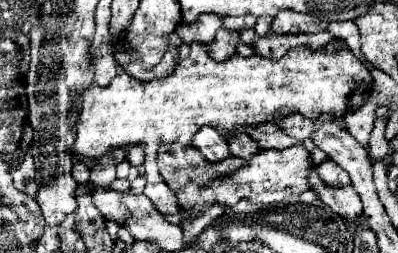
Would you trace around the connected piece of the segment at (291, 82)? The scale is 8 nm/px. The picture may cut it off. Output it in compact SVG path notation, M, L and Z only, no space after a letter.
M192 44L190 56L180 60L180 64L166 78L142 82L142 80L136 80L130 74L122 72L106 88L92 84L82 94L76 94L76 102L80 102L80 108L72 108L68 112L70 128L76 134L72 154L84 156L84 158L100 158L110 148L142 144L145 152L143 165L146 170L144 194L154 202L158 212L176 214L176 212L180 212L180 208L176 204L176 196L168 188L164 178L160 176L157 166L158 144L162 144L162 142L188 144L192 140L192 136L202 126L214 126L220 130L220 134L226 136L228 132L236 130L238 126L244 126L244 124L258 126L258 124L270 120L272 116L288 114L288 112L300 112L308 118L316 118L318 114L342 114L344 116L344 114L348 114L348 98L358 86L364 86L368 90L372 86L372 76L368 72L368 68L346 46L340 48L340 46L332 44L326 50L296 48L296 50L290 50L288 54L284 54L284 58L280 58L280 60L260 58L258 54L250 56L250 58L234 54L224 62L216 62L208 56L208 52L202 44Z

